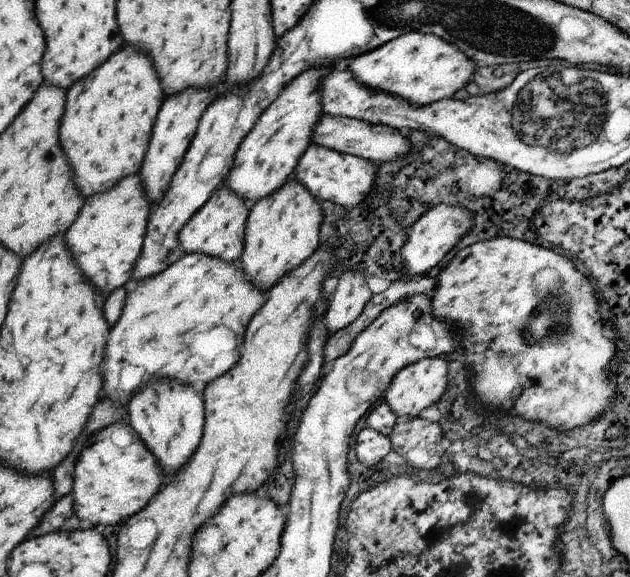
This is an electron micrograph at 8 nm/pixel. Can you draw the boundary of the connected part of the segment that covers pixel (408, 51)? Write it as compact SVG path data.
M407 32L369 52L355 56L345 64L345 68L365 88L399 96L417 106L429 106L439 100L451 100L453 92L465 88L473 80L471 76L477 70L477 64L475 60L467 58L465 52L461 52L453 44L447 44L439 36Z

